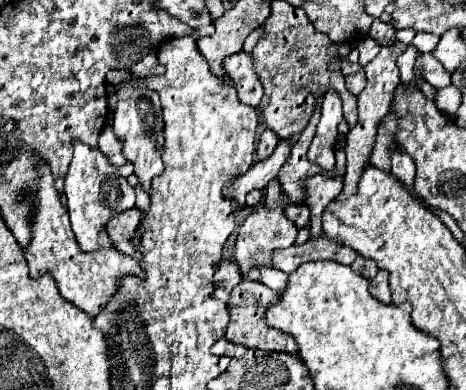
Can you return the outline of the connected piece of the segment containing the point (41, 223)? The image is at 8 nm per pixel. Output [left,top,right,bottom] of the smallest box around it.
[23,153,143,317]

